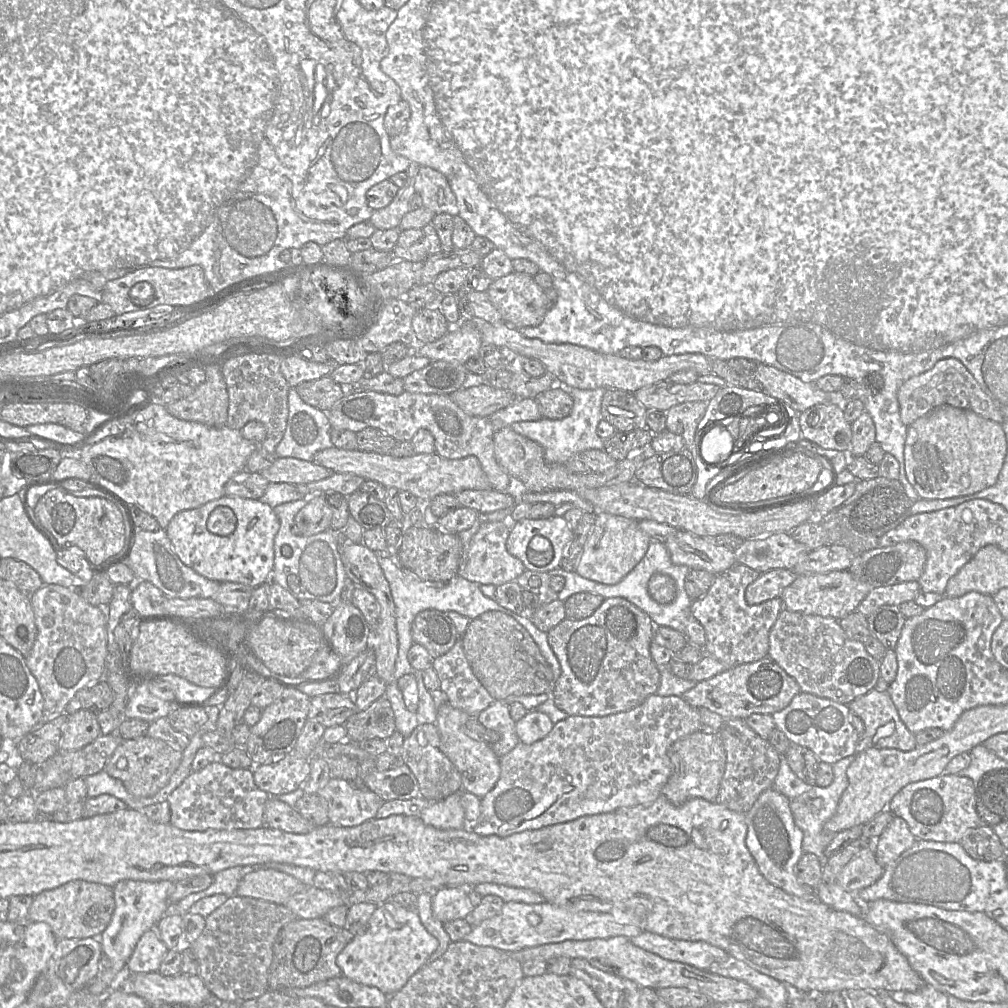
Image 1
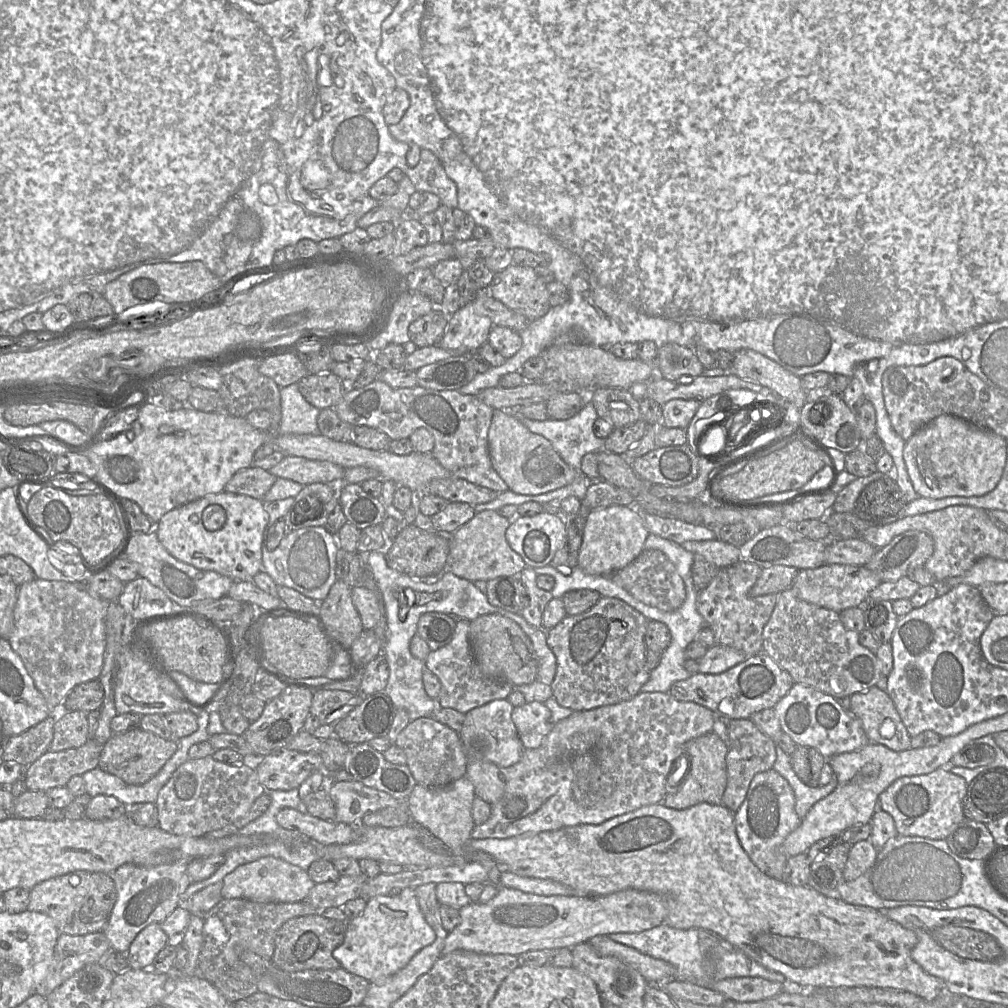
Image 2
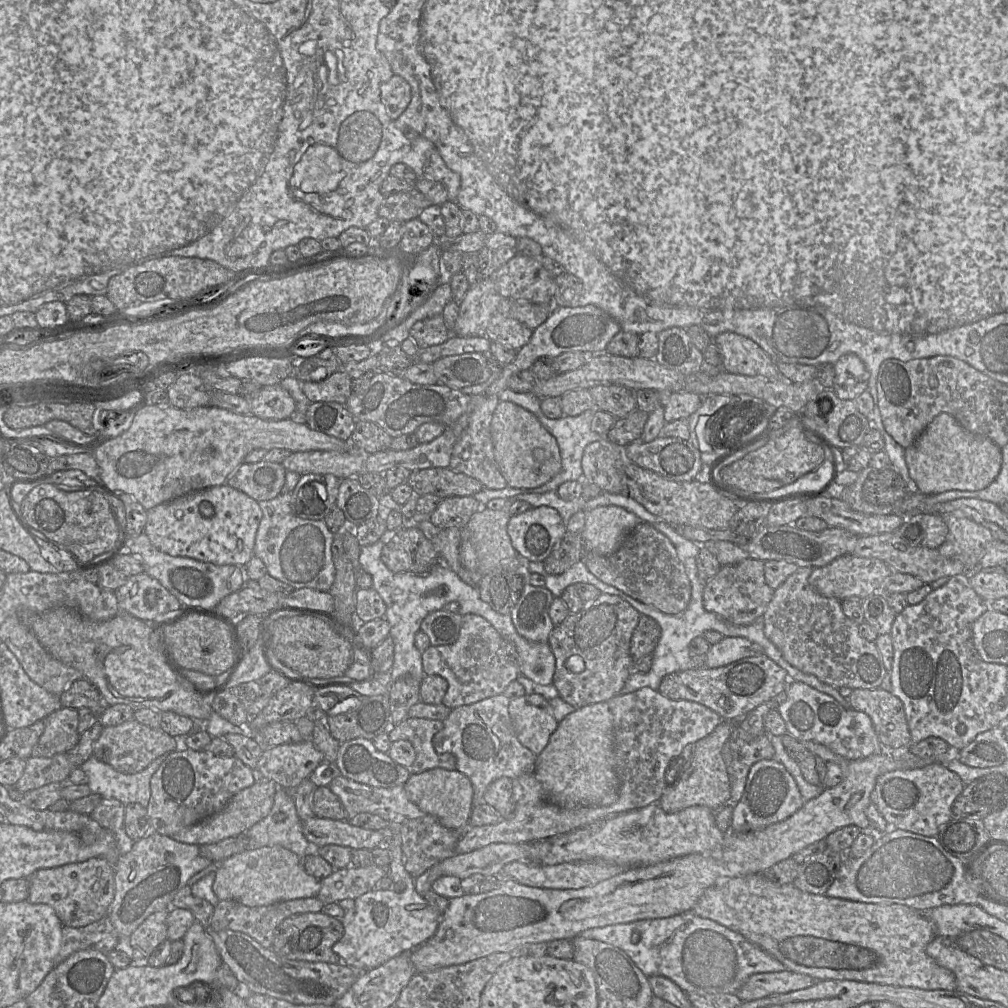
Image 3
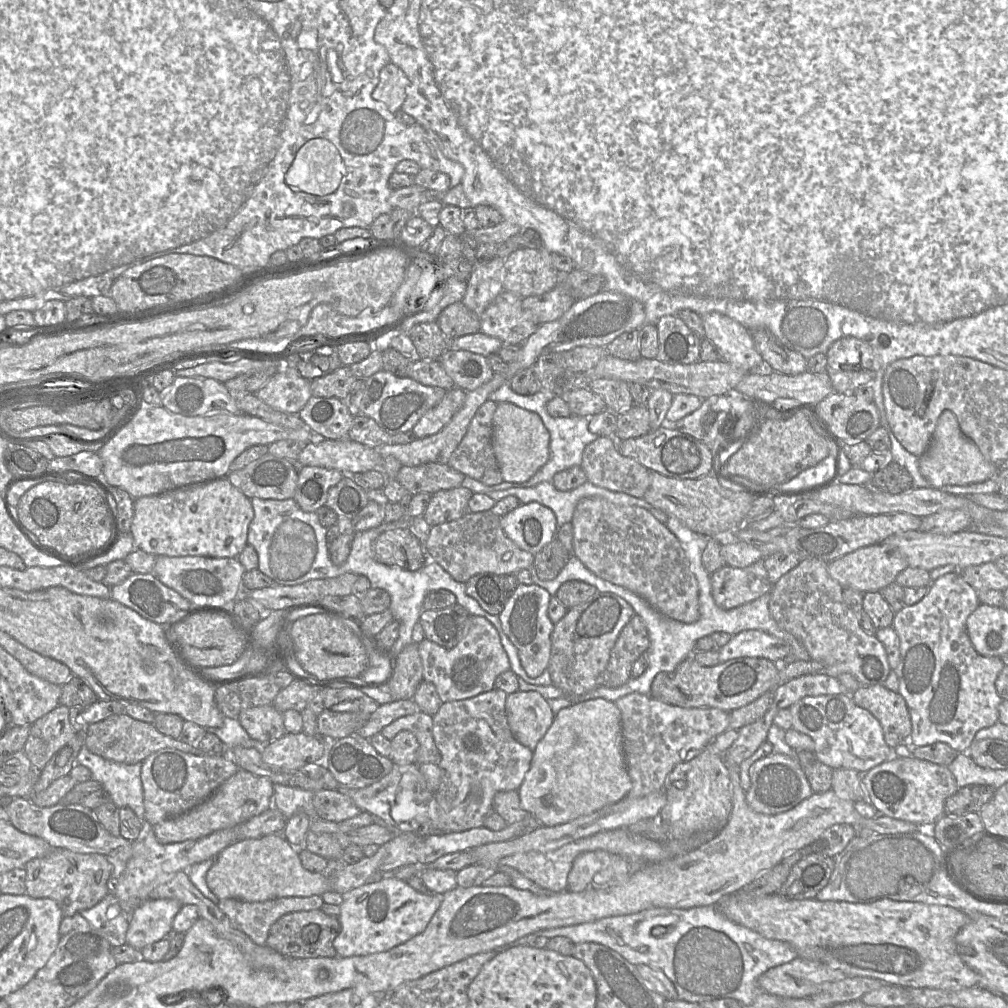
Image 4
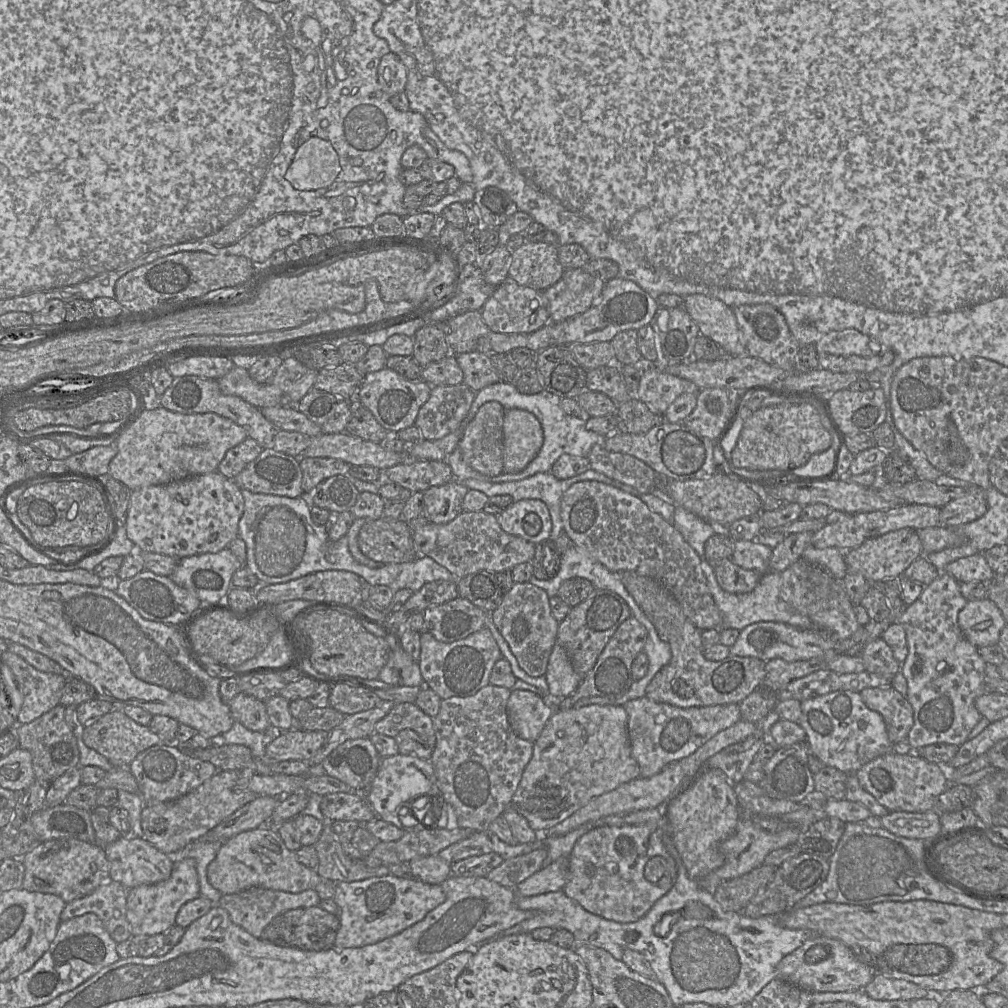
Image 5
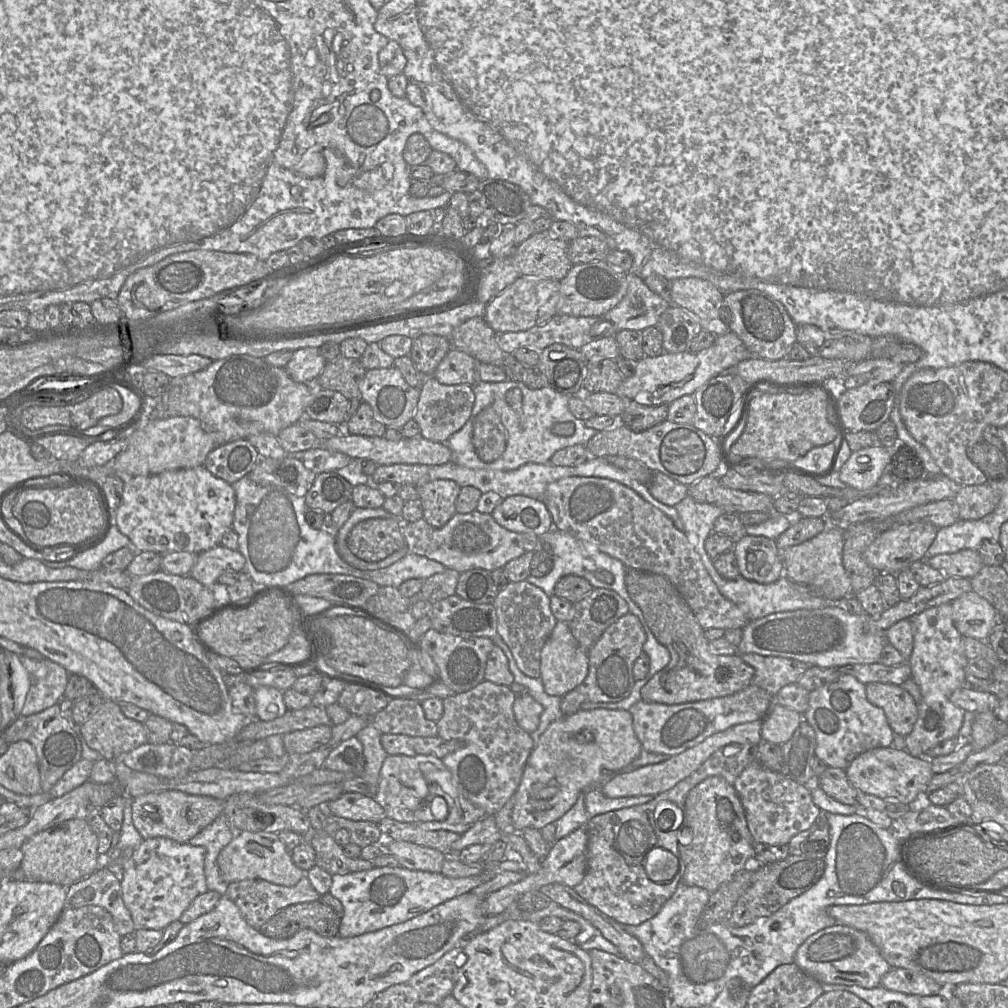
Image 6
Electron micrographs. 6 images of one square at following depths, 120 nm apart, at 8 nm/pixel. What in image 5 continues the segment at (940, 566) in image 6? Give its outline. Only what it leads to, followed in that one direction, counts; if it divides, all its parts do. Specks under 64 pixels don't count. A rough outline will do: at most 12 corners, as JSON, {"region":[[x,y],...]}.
{"region":[[983,553],[959,558],[945,572],[959,583],[995,575]]}

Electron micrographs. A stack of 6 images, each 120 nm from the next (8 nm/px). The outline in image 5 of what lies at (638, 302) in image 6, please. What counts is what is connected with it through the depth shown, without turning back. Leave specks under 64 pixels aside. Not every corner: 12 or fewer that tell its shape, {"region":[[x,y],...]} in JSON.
{"region":[[606,282],[562,324],[562,345],[611,342],[660,305],[635,282]]}

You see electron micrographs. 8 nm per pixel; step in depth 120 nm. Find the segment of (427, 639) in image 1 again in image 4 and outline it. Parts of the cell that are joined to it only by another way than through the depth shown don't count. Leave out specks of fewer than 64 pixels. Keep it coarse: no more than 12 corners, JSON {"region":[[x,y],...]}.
{"region":[[456,603],[423,610],[428,640],[452,648],[466,635],[469,611]]}

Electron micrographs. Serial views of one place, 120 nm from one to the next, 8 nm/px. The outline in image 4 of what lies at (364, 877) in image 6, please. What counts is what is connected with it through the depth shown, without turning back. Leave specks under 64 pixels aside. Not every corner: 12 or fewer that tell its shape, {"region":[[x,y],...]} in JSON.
{"region":[[386,878],[342,894],[338,957],[422,933],[442,896]]}

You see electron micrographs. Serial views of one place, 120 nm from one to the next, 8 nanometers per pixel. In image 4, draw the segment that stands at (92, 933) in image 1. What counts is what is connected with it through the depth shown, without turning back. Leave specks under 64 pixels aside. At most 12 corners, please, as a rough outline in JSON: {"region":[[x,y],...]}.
{"region":[[53,848],[27,862],[26,894],[63,917],[112,892],[100,854]]}

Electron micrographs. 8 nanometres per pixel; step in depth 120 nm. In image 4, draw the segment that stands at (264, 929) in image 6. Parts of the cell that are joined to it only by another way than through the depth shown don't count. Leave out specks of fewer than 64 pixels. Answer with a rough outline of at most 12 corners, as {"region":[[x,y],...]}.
{"region":[[283,915],[266,946],[291,958],[337,957],[338,917]]}

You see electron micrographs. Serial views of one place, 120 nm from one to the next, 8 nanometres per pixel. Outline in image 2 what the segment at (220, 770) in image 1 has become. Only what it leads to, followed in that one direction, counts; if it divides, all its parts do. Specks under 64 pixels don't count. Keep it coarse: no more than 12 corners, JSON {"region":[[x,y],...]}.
{"region":[[253,762],[181,764],[155,802],[158,827],[204,836],[266,789]]}

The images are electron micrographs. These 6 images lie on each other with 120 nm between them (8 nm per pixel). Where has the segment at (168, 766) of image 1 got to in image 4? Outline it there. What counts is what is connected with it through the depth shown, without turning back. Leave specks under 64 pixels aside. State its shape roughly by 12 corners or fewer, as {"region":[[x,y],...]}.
{"region":[[127,714],[89,724],[90,752],[119,764],[142,763],[164,748],[197,756],[196,745]]}

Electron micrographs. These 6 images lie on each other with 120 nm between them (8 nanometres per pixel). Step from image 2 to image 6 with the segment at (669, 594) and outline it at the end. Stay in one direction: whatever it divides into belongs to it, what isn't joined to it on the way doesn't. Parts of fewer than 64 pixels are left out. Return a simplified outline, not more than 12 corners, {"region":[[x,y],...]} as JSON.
{"region":[[607,478],[544,493],[554,528],[666,577],[701,627],[743,629],[662,511]]}

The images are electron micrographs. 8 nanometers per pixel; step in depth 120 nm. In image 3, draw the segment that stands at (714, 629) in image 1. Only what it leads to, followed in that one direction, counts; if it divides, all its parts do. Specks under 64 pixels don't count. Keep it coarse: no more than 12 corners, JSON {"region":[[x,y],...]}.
{"region":[[762,560],[722,566],[704,608],[734,625],[763,617],[774,593]]}

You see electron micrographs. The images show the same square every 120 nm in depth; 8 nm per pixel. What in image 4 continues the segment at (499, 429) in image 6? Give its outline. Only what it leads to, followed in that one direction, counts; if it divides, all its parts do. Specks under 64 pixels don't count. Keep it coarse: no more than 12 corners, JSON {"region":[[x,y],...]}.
{"region":[[498,403],[479,407],[448,463],[485,485],[503,481],[493,449]]}

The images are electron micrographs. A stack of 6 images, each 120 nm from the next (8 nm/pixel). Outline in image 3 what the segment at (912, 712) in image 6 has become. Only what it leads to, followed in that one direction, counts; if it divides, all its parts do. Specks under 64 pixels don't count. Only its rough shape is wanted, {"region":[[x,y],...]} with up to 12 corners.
{"region":[[853,689],[885,749],[909,748],[902,701],[883,689]]}

